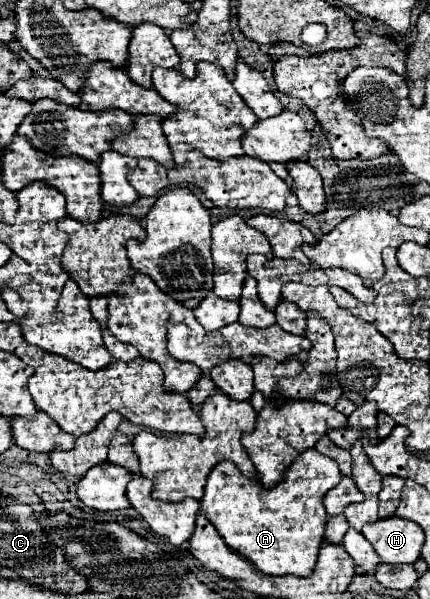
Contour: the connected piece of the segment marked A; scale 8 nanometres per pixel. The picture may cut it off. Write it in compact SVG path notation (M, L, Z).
M307 449L285 471L281 483L267 489L259 479L245 477L233 461L217 463L205 483L201 507L207 519L217 527L225 543L245 555L259 571L267 575L307 577L317 561L323 541L327 511L323 497L341 481L341 471L331 457Z

